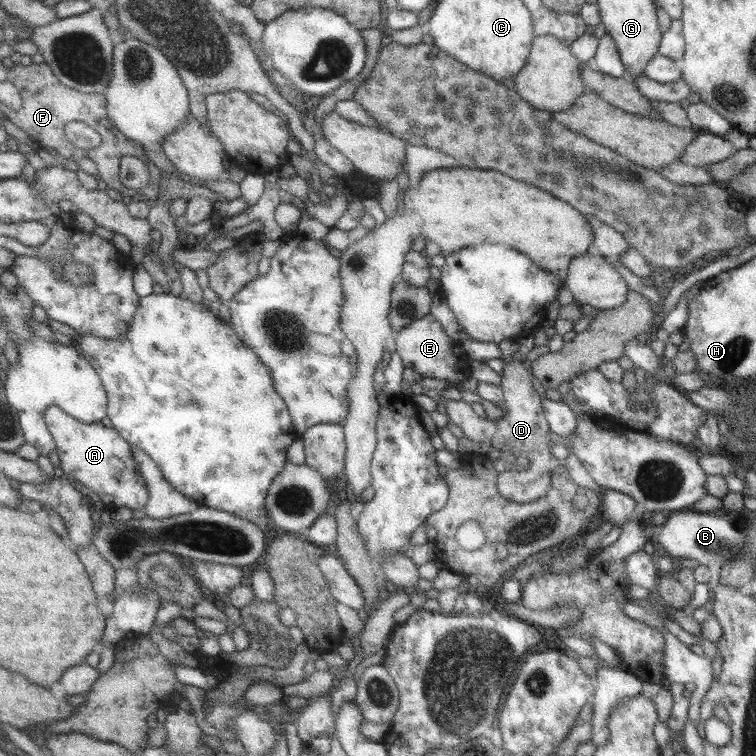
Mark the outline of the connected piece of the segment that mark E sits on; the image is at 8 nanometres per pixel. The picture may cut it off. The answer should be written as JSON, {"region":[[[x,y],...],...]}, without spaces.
{"region":[[[431,314],[414,320],[406,328],[396,331],[397,348],[394,350],[400,356],[402,366],[411,368],[425,378],[443,380],[449,384],[462,382],[469,376],[469,358],[463,352],[459,341],[445,334],[443,327]]]}

